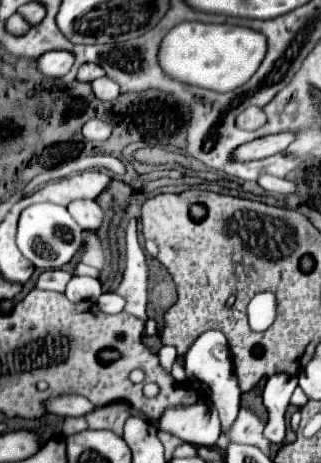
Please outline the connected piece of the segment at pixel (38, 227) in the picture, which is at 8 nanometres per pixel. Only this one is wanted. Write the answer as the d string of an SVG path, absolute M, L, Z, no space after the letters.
M32 204L20 214L16 244L20 252L36 266L36 268L60 268L72 260L72 256L80 250L80 234L82 228L74 222L64 206L58 204Z

